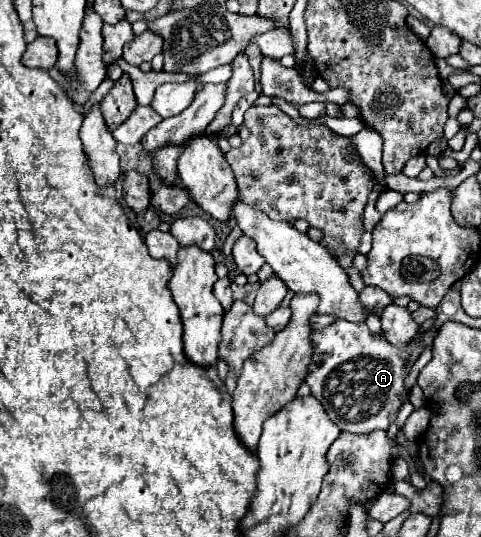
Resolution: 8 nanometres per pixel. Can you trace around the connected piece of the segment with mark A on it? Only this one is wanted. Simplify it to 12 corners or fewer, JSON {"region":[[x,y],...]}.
{"region":[[366,324],[312,334],[306,384],[342,432],[388,430],[404,350]]}

